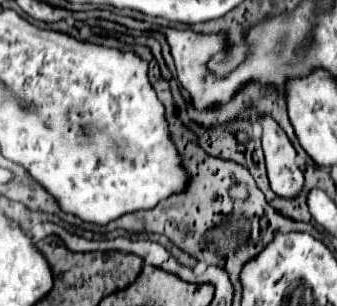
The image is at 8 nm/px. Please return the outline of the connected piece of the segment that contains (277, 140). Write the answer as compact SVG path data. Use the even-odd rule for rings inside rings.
M263 117L259 123L263 127L263 151L271 189L278 196L294 198L303 191L305 183L305 177L295 159L297 153L285 131L271 117Z

